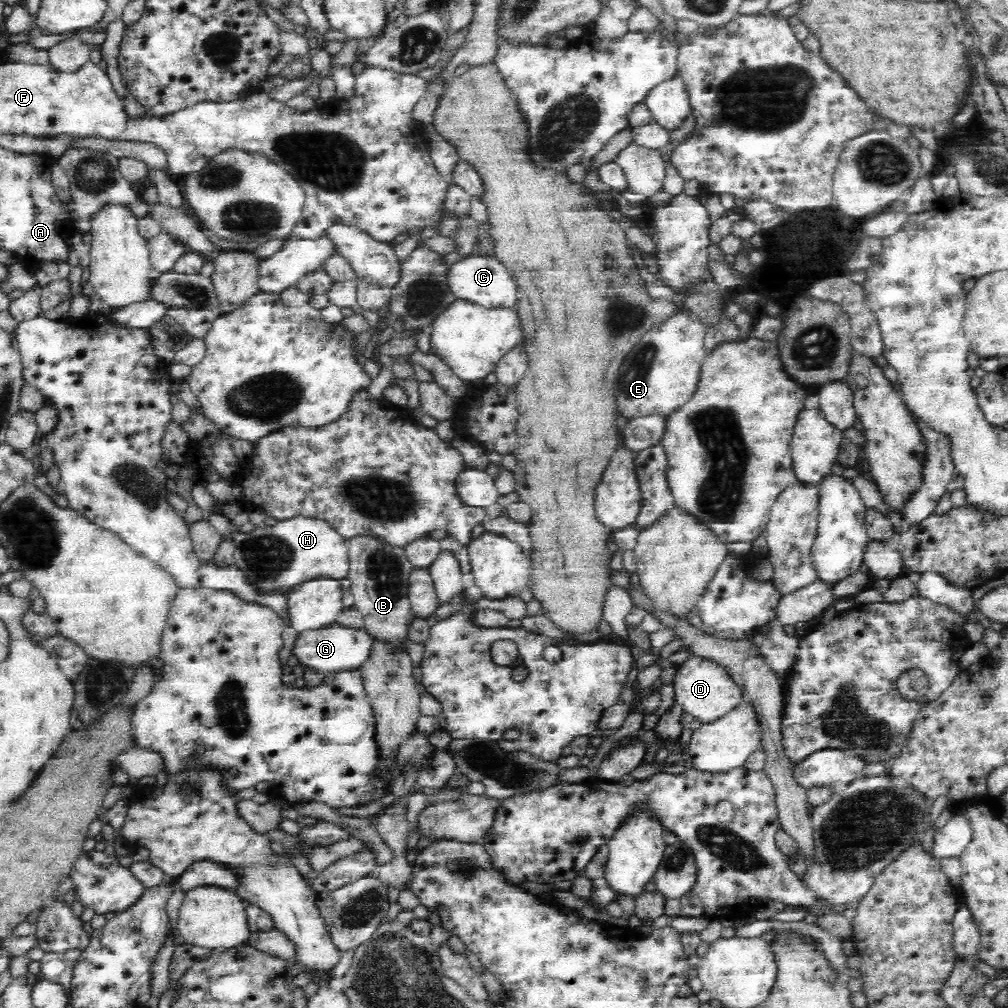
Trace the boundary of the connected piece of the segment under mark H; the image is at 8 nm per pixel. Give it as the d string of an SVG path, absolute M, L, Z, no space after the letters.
M296 515L280 519L273 526L261 524L249 533L234 528L230 536L236 543L234 563L247 572L257 588L284 588L290 592L292 586L314 577L330 576L334 580L348 577L350 559L346 537L327 520Z

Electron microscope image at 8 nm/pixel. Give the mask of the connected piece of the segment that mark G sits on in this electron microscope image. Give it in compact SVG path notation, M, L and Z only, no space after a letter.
M336 624L320 629L300 631L297 637L294 648L292 648L292 655L299 664L322 676L359 670L372 648L372 637L366 630L342 628Z

